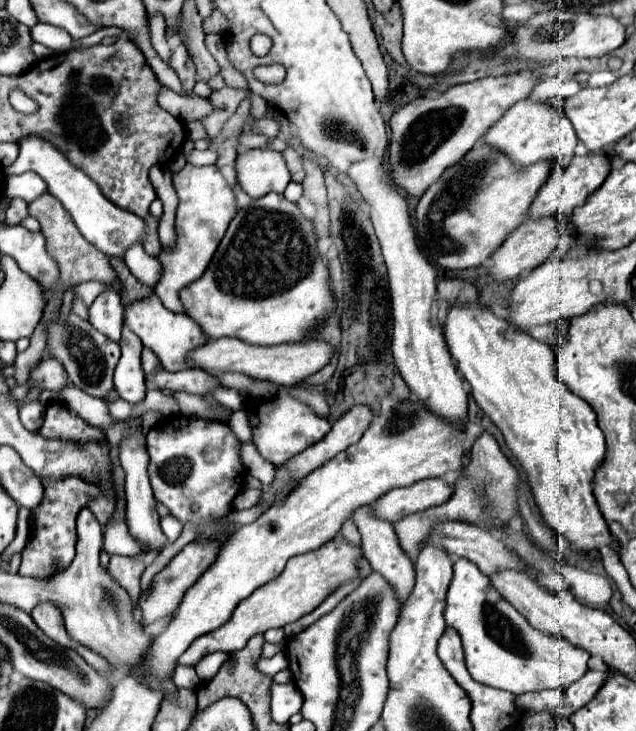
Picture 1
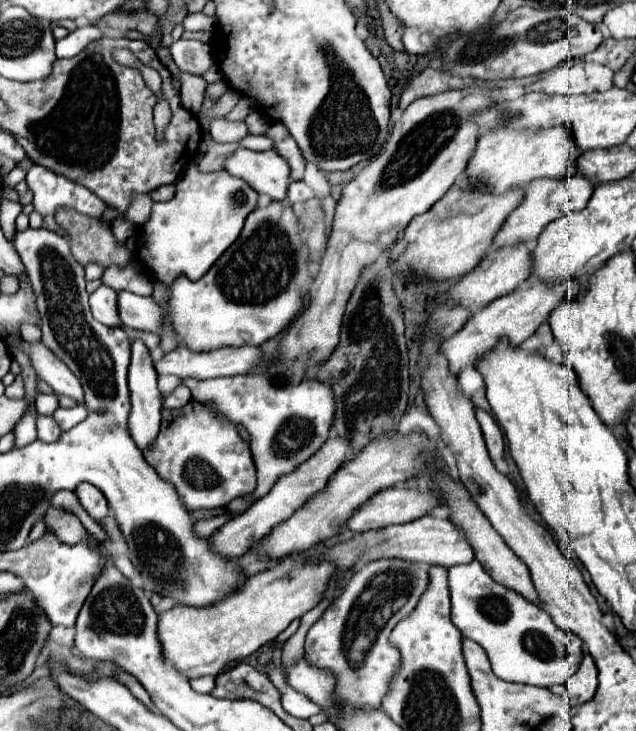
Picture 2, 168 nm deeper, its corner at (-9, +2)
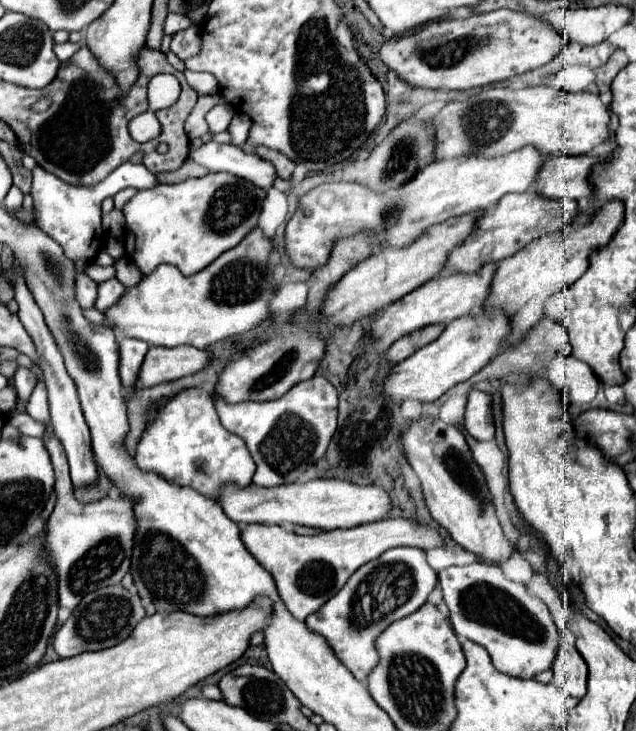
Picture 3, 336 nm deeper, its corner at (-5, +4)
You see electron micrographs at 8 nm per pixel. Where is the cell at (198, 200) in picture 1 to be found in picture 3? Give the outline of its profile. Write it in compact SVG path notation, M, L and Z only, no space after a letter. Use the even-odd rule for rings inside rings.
M206 174L172 186L156 184L138 194L122 208L126 218L124 250L142 274L160 264L176 266L184 276L212 264L222 252L238 246L258 226L266 190L232 174Z

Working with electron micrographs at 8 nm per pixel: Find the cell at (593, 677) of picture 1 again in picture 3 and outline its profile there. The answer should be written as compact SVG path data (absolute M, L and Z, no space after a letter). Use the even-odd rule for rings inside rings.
M560 642L560 648L556 652L554 660L554 682L570 696L582 698L586 694L586 678L588 678L588 668L580 652L566 644Z

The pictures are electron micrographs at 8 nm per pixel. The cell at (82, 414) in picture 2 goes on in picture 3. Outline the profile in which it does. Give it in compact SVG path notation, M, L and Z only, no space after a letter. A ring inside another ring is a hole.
M14 410L14 412L8 414L6 422L12 424L20 434L26 434L26 436L38 436L38 438L40 438L42 432L44 432L44 424L32 420L26 412L18 412L18 410Z

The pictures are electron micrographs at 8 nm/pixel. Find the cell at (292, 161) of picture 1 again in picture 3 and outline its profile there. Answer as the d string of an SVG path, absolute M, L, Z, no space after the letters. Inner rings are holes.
M264 146L256 148L256 154L258 154L260 158L264 158L264 160L270 160L270 162L274 164L276 174L278 174L280 178L288 180L288 178L292 176L292 172L294 172L294 166L296 166L296 164L294 164L292 160L286 160L286 156L284 156L284 154L280 154L280 152L276 152L276 150L268 150L268 148L264 148Z

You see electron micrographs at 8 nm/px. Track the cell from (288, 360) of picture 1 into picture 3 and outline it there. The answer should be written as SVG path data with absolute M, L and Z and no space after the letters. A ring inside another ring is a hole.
M192 346L150 348L138 372L138 388L150 388L162 382L202 370L210 362L210 352Z

